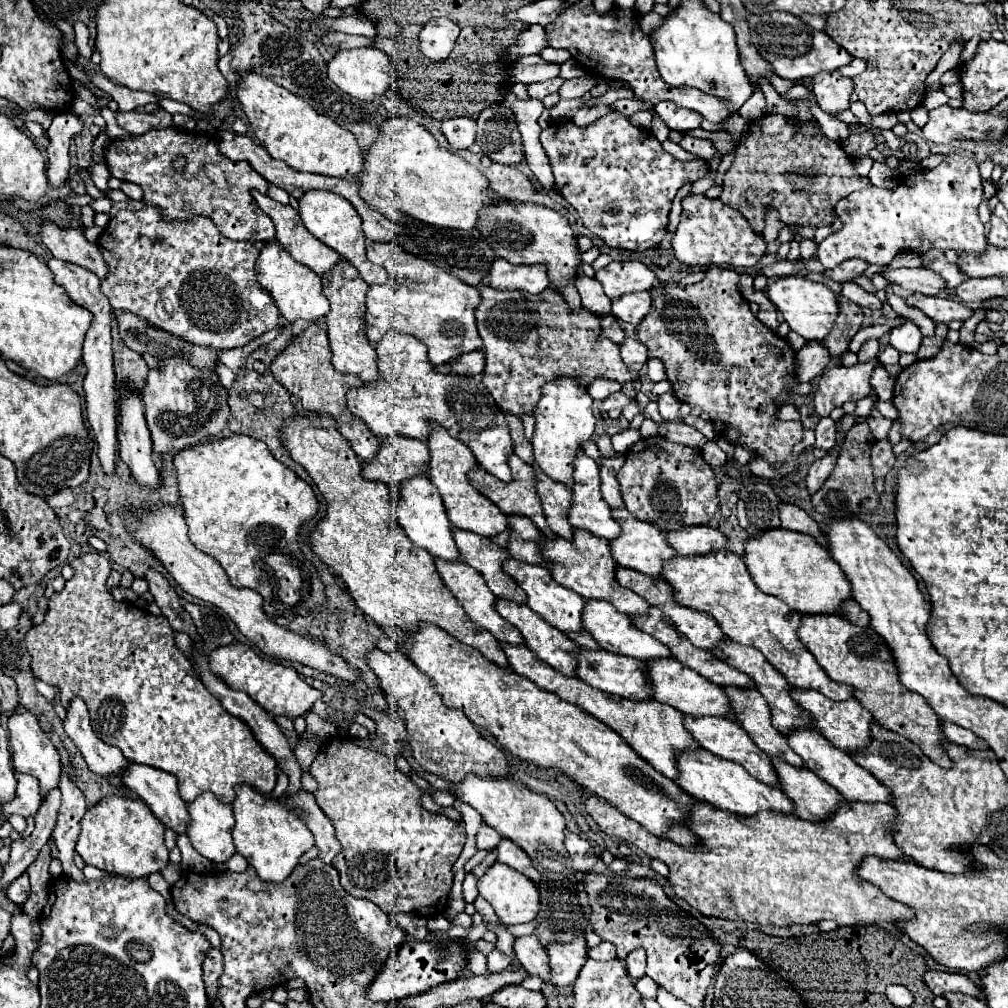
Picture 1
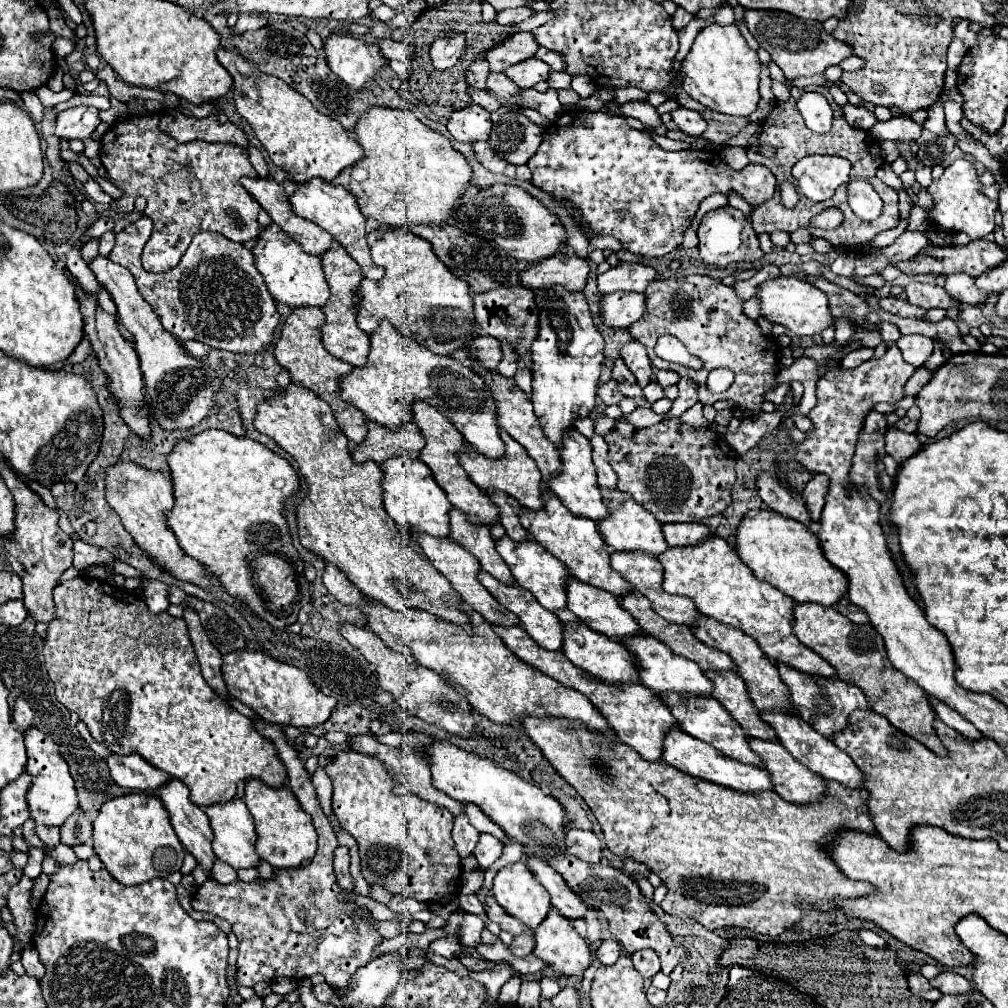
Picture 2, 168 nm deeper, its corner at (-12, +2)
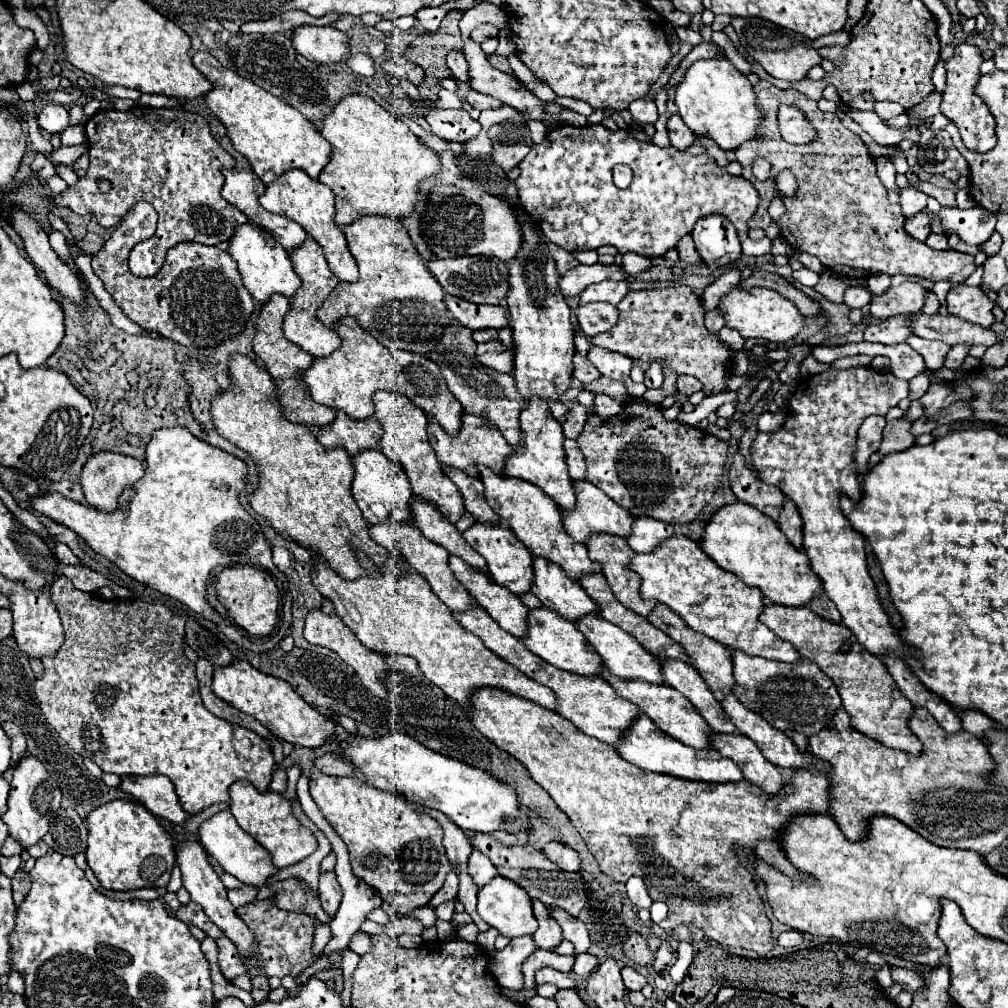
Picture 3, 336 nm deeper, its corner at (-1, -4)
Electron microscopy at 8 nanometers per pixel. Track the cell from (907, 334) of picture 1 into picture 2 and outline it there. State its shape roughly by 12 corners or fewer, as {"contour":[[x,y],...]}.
{"contour":[[926,335],[900,337],[896,345],[910,365],[922,367],[934,341]]}

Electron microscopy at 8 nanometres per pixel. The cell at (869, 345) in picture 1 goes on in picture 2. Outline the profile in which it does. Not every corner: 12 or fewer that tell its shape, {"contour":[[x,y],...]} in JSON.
{"contour":[[892,323],[880,325],[880,337],[886,345],[900,339],[898,329]]}

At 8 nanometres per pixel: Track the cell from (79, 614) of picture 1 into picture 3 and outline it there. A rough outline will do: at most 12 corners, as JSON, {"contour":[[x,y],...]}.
{"contour":[[51,585],[45,721],[195,815],[271,743],[209,713],[165,605]]}

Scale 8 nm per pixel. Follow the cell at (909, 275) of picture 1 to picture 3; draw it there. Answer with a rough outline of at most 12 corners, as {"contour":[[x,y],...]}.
{"contour":[[955,285],[947,309],[969,323],[991,327],[995,301],[979,287]]}

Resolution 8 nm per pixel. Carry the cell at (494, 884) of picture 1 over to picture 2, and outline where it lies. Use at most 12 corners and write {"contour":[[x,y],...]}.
{"contour":[[522,861],[496,873],[506,913],[536,929],[550,895]]}

